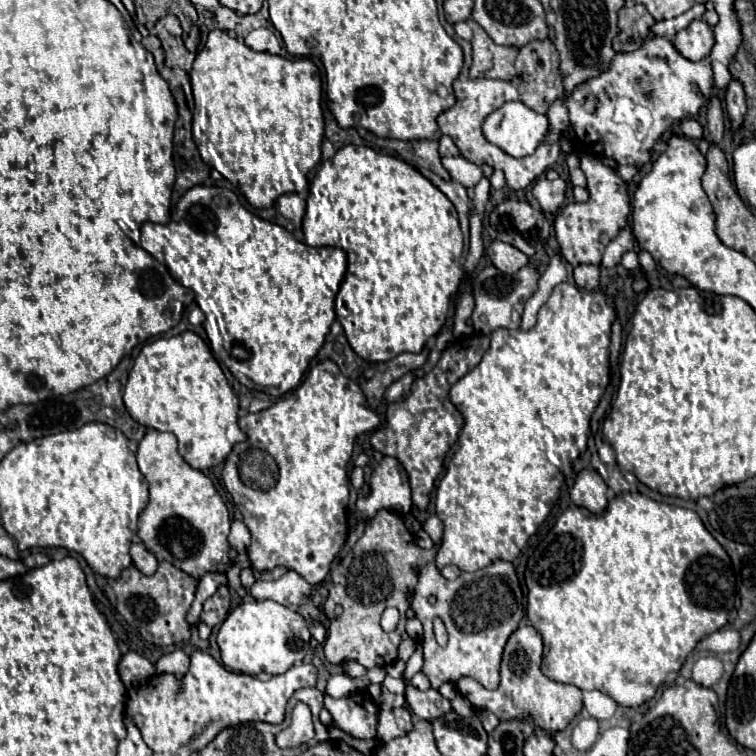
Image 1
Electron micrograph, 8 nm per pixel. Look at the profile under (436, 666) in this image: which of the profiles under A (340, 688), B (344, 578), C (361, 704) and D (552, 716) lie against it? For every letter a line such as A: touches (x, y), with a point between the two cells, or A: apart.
A: apart
B: touches (426, 564)
C: apart
D: touches (499, 665)

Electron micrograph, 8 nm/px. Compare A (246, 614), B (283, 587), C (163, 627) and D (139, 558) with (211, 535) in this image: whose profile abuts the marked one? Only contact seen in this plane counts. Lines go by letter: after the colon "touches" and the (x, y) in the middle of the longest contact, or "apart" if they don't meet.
A: apart
B: apart
C: touches (178, 568)
D: touches (148, 549)

